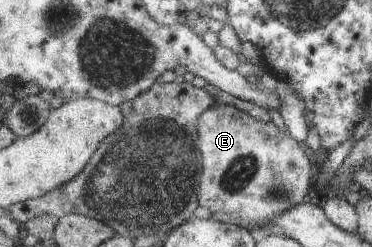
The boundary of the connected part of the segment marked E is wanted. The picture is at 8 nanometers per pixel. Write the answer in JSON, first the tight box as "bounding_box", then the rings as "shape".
{"bounding_box":[197,99,316,224],"shape":[[[223,99],[218,100],[214,108],[201,114],[197,131],[199,134],[200,158],[202,159],[203,166],[201,187],[199,188],[199,191],[201,192],[201,195],[199,196],[199,204],[210,210],[212,214],[218,214],[222,219],[225,219],[228,222],[234,222],[234,224],[242,224],[246,221],[249,223],[267,223],[281,212],[286,212],[289,208],[294,208],[297,204],[304,202],[304,198],[308,196],[310,186],[312,186],[316,175],[316,167],[314,164],[310,163],[308,154],[304,152],[305,146],[296,141],[296,139],[286,131],[283,132],[280,130],[280,128],[278,128],[276,124],[273,124],[271,120],[257,119],[250,116],[250,114],[240,112],[234,108],[233,103]]]}

